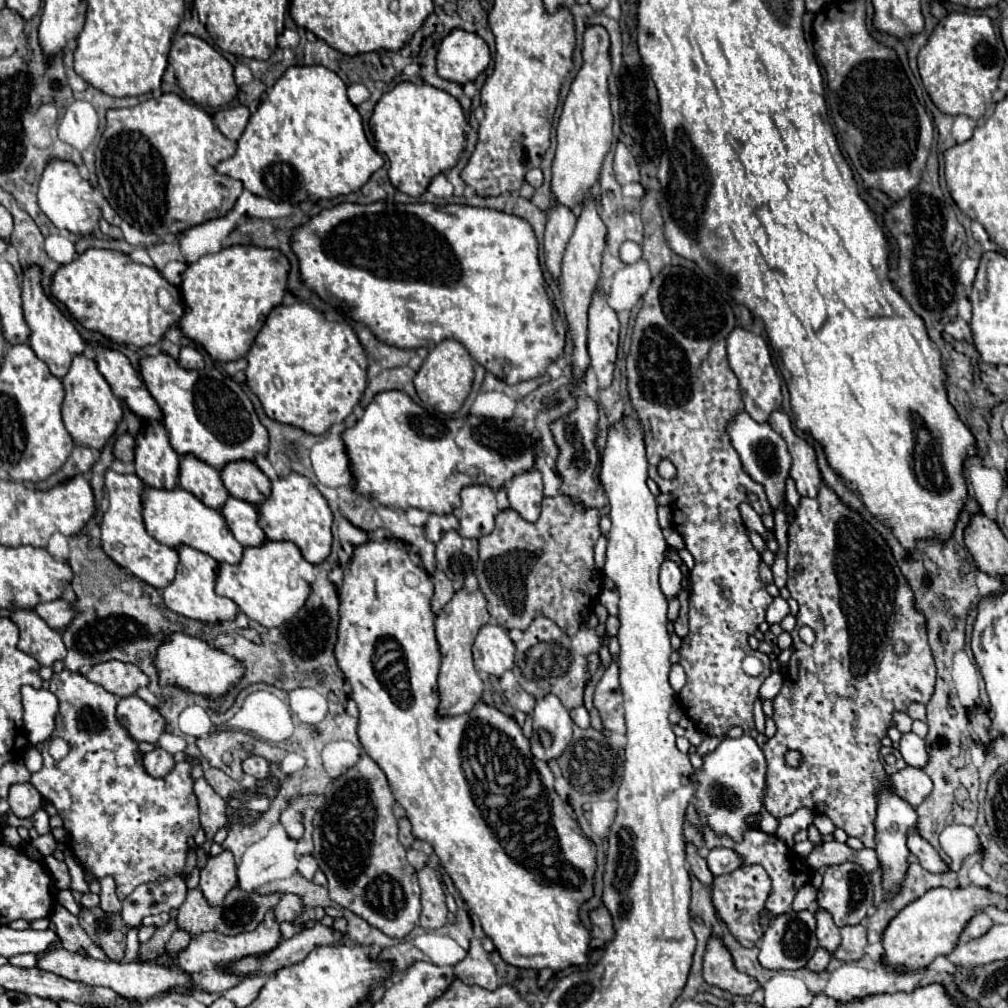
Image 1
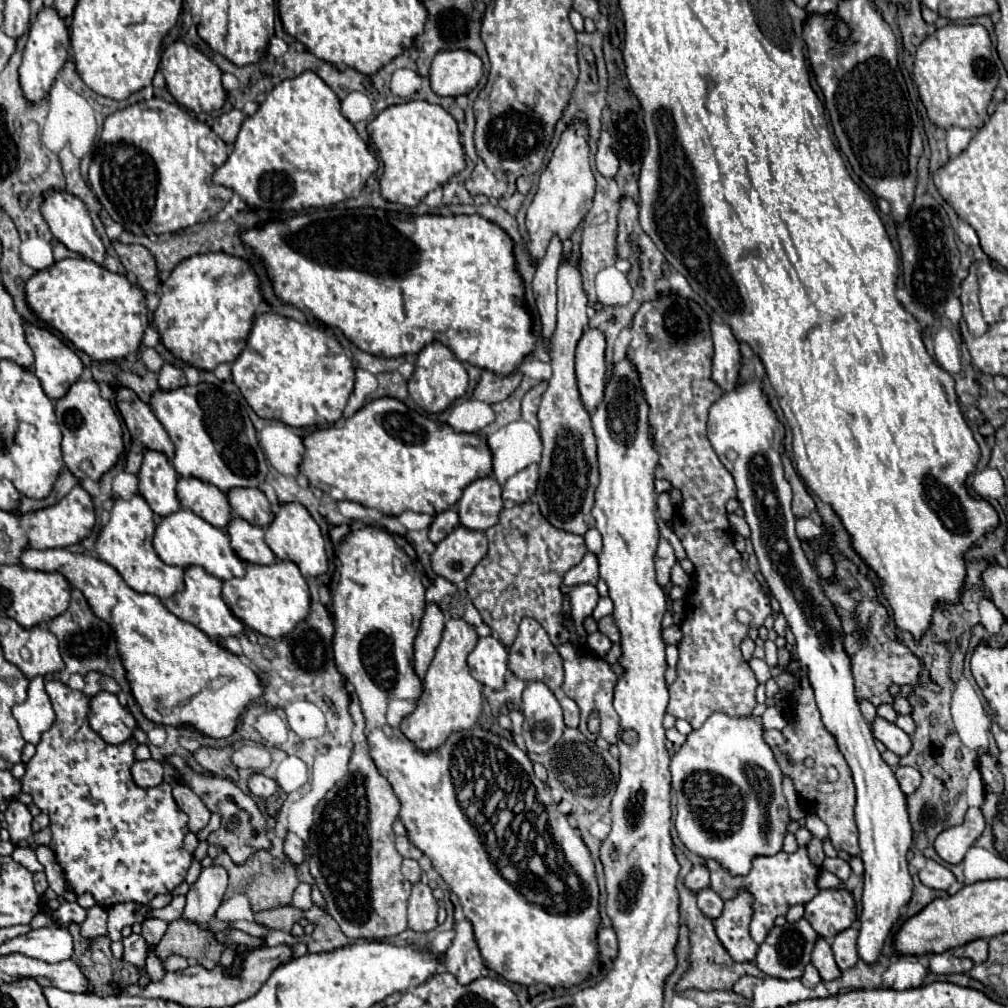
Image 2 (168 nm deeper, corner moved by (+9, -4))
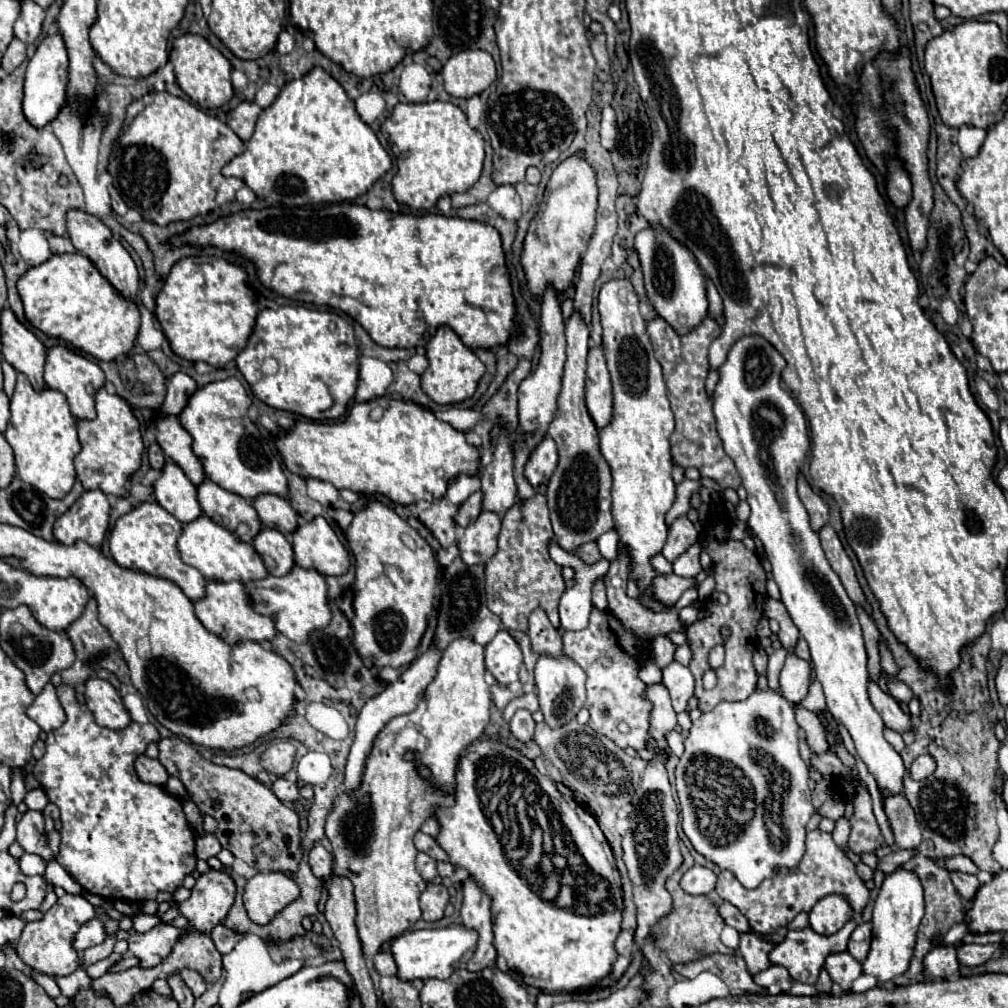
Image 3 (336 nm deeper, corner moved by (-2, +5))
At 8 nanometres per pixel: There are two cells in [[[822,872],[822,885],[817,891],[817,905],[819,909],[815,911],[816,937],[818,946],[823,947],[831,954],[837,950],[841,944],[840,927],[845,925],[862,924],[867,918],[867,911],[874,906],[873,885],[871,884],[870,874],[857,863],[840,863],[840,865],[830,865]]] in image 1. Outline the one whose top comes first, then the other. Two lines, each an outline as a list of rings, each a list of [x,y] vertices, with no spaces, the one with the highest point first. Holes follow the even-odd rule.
[[[840,863],[840,865],[830,865],[822,872],[822,885],[817,891],[817,905],[824,911],[829,911],[833,917],[833,922],[837,927],[845,925],[862,924],[867,918],[867,911],[874,906],[873,885],[871,884],[870,874],[857,863]]]
[[[819,908],[815,911],[814,916],[816,920],[815,933],[818,940],[818,946],[823,947],[833,954],[842,941],[840,928],[833,922],[833,917],[829,911],[824,911]]]

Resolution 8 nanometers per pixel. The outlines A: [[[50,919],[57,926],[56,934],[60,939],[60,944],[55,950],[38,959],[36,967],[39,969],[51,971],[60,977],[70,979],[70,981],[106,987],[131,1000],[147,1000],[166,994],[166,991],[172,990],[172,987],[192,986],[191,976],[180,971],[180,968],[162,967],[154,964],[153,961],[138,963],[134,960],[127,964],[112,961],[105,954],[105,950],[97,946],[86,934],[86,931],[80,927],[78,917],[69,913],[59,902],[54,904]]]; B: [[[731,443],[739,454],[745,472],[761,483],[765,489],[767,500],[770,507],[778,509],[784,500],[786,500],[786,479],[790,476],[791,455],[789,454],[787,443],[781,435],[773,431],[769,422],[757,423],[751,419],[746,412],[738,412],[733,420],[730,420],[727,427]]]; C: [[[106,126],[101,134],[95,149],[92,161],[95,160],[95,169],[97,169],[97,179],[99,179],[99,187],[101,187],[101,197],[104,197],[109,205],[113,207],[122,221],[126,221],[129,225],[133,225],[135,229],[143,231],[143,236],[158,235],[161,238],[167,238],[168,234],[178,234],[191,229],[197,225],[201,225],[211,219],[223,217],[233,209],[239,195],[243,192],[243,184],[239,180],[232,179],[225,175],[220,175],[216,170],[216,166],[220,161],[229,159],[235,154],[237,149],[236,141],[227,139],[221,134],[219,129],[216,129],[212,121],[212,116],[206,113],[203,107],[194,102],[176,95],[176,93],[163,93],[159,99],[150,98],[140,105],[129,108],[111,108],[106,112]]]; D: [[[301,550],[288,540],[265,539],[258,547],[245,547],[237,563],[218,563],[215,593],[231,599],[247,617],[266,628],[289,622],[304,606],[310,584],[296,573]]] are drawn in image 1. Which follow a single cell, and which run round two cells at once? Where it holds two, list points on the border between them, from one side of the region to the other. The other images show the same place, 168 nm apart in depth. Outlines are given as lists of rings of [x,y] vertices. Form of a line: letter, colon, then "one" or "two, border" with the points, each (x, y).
A: two, border (59, 945), (68, 950), (87, 954), (100, 960), (111, 960)
B: one
C: one
D: one

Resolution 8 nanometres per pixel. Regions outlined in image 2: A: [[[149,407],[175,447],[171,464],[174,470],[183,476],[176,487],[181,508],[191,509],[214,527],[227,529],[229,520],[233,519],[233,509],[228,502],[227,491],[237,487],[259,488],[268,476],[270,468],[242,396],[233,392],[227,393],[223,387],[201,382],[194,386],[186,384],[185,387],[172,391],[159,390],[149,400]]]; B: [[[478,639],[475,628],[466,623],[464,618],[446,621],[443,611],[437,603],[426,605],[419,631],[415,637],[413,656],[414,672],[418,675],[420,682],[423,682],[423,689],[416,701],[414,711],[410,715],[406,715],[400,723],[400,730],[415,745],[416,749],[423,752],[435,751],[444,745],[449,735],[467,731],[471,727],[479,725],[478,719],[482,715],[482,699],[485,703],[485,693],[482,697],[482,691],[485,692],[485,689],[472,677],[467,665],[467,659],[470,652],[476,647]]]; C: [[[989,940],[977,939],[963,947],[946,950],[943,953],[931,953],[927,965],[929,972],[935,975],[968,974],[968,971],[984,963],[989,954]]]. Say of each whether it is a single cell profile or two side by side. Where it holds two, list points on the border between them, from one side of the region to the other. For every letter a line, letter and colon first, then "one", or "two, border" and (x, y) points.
A: two, border (183, 477), (194, 476), (217, 486), (226, 493)
B: two, border (446, 621), (431, 662), (422, 679), (423, 681)
C: two, border (953, 950), (952, 952), (956, 956), (965, 956), (974, 964)

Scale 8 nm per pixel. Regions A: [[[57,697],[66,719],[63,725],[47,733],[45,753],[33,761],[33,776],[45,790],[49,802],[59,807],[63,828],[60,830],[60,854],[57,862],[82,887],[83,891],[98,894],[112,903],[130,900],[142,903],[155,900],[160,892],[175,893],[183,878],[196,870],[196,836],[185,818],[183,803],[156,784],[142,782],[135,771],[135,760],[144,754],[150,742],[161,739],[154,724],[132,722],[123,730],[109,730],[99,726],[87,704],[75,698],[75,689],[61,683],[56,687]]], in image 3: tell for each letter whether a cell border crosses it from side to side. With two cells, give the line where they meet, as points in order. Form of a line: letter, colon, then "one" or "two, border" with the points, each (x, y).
A: one

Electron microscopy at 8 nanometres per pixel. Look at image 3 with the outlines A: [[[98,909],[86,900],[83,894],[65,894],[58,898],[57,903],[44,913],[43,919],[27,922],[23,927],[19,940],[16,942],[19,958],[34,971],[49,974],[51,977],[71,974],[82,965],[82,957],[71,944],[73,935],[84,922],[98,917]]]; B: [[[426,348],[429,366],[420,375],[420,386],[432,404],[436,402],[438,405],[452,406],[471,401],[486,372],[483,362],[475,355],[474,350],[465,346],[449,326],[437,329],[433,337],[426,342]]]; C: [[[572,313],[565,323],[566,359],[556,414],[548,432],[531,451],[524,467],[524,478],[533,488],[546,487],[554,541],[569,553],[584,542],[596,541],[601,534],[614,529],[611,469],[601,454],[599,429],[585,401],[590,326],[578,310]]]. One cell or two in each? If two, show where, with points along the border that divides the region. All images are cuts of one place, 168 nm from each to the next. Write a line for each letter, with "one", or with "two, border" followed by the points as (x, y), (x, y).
A: one
B: one
C: two, border (546, 435), (554, 442), (557, 451), (557, 461), (545, 485)

